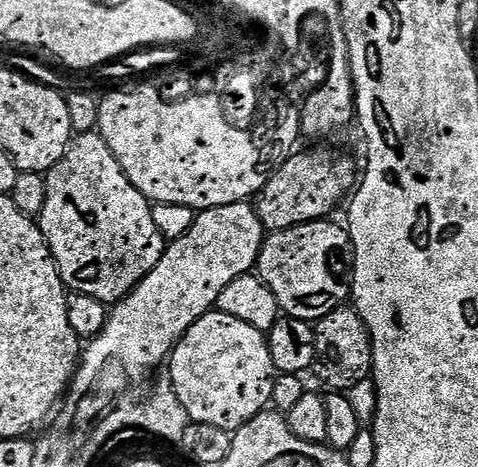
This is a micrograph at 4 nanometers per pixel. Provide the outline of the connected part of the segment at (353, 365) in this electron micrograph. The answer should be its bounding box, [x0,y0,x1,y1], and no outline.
[311,305,373,393]

